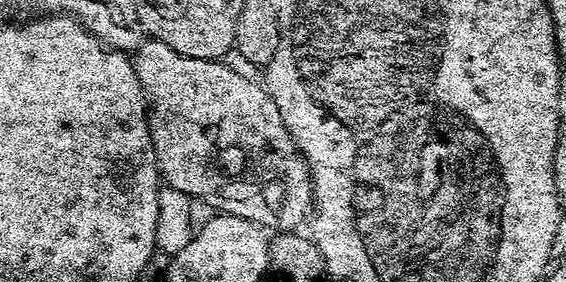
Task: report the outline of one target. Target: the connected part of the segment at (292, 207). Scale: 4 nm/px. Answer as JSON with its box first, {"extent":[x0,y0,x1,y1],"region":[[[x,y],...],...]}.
{"extent":[132,37,314,232],"region":[[[149,37],[143,38],[132,62],[146,92],[150,136],[158,174],[165,186],[191,199],[210,202],[215,212],[244,217],[263,229],[270,229],[275,219],[279,232],[297,232],[301,228],[298,226],[311,218],[314,183],[310,180],[310,165],[288,133],[276,101],[258,79],[240,77],[224,61],[184,57],[184,53],[168,49],[164,41]]]}

